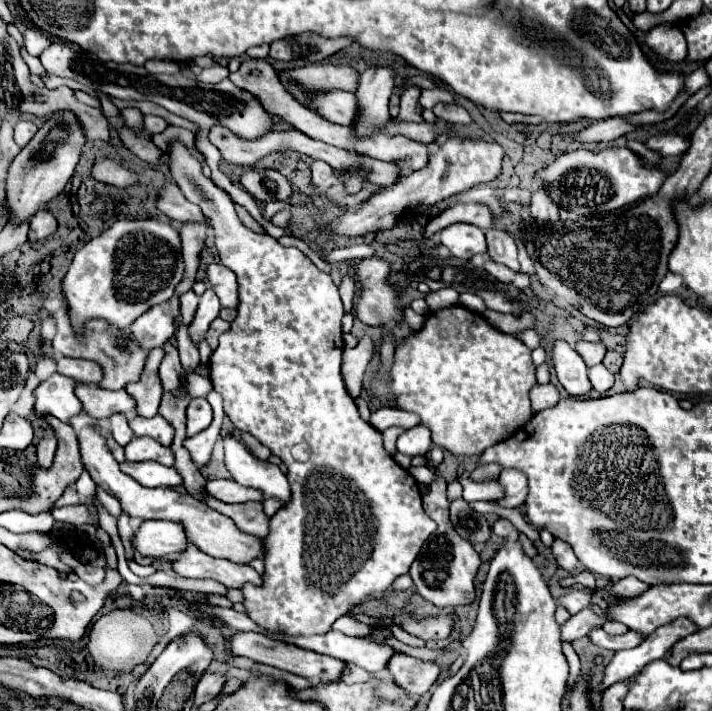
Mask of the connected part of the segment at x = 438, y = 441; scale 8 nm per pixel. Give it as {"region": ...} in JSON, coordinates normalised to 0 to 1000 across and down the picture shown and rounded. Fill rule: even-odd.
{"region":[[[633,429],[600,440],[594,460],[555,488],[544,533],[535,533],[532,522],[527,522],[521,550],[538,572],[546,570],[546,561],[555,561],[555,575],[586,581],[591,598],[605,603],[605,620],[614,629],[642,643],[664,643],[676,640],[684,629],[721,615],[723,606],[749,589],[751,578],[746,575],[743,550],[751,541],[757,539],[746,491],[729,474],[698,466],[678,443],[659,437],[650,429]]]}

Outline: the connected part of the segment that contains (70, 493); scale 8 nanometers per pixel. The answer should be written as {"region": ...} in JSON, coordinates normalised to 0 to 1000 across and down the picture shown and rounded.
{"region":[[[97,682],[94,688],[91,688],[91,693],[83,699],[83,705],[77,707],[80,713],[94,713],[94,710],[111,710],[114,705],[111,705],[111,696],[108,696],[108,691],[103,688],[103,682]]]}

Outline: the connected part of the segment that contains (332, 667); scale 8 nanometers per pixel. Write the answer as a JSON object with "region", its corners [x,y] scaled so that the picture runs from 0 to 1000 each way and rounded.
{"region":[[[330,887],[330,893],[322,902],[322,910],[324,910],[324,921],[350,924],[361,932],[372,932],[372,935],[381,935],[381,938],[389,938],[389,941],[397,941],[397,944],[406,944],[406,947],[414,947],[414,949],[423,949],[431,955],[442,955],[442,961],[456,961],[456,963],[479,958],[482,944],[490,938],[487,932],[479,932],[471,924],[459,924],[459,921],[451,921],[442,916],[420,913],[414,907],[400,907],[400,904],[383,902],[367,890],[358,890],[358,887]]]}

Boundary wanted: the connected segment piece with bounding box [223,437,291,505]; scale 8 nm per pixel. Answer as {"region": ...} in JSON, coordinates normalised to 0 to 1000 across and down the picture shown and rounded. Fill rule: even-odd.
{"region":[[[316,615],[313,617],[316,626],[316,654],[322,660],[322,665],[327,668],[327,674],[341,682],[341,685],[358,685],[361,691],[369,693],[369,702],[392,702],[397,710],[403,710],[409,705],[409,685],[403,671],[395,665],[395,660],[389,654],[381,654],[378,648],[367,648],[358,640],[353,640],[353,634],[330,615]]]}

